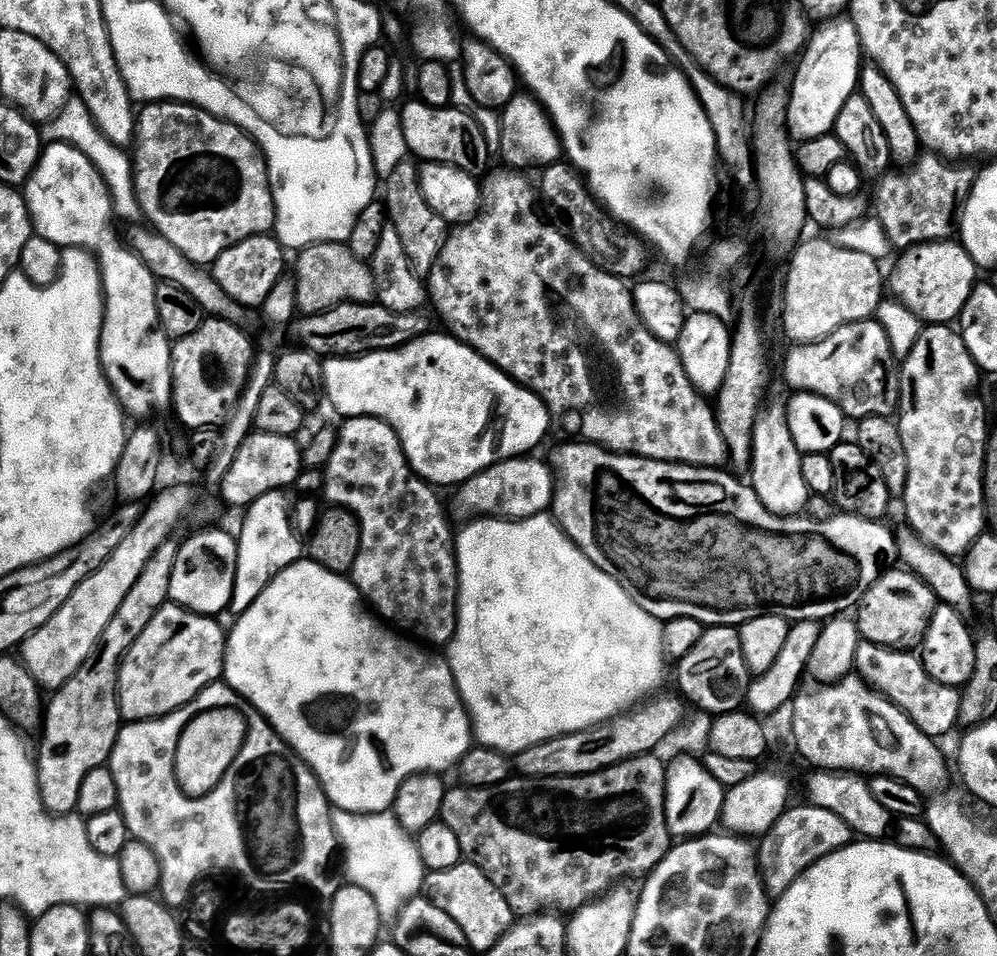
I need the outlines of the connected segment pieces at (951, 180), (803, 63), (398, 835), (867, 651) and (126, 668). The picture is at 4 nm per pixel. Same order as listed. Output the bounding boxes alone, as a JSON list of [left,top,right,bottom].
[[874,154,977,250],[788,18,862,141],[332,810,426,918],[855,642,960,738],[120,602,226,722]]

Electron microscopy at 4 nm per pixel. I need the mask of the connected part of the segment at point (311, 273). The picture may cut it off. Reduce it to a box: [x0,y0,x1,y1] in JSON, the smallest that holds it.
[296,243,376,316]

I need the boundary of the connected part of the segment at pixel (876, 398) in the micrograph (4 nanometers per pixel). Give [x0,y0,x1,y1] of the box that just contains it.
[784,318,900,422]

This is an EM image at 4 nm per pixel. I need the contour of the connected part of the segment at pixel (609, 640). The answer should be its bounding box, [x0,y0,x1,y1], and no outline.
[446,514,664,754]

